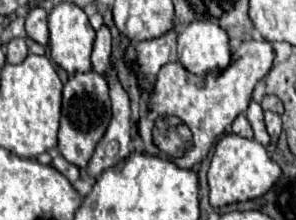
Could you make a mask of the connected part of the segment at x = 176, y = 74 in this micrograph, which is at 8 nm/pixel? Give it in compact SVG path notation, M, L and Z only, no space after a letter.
M245 41L237 51L237 61L233 61L221 75L197 77L189 73L181 63L167 63L165 67L161 67L155 77L153 91L147 99L147 115L137 123L137 131L143 139L143 151L149 155L159 155L159 149L151 141L153 123L159 117L175 115L183 119L193 131L193 149L187 151L181 159L175 159L177 167L191 169L195 163L205 159L213 143L223 135L233 119L247 109L257 81L263 79L273 67L273 57L273 45L269 41Z

